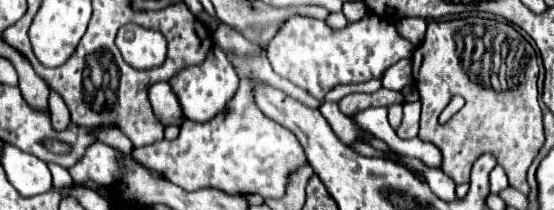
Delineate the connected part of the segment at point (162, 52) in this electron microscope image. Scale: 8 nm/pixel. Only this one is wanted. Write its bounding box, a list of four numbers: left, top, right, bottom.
[117,25,167,69]

